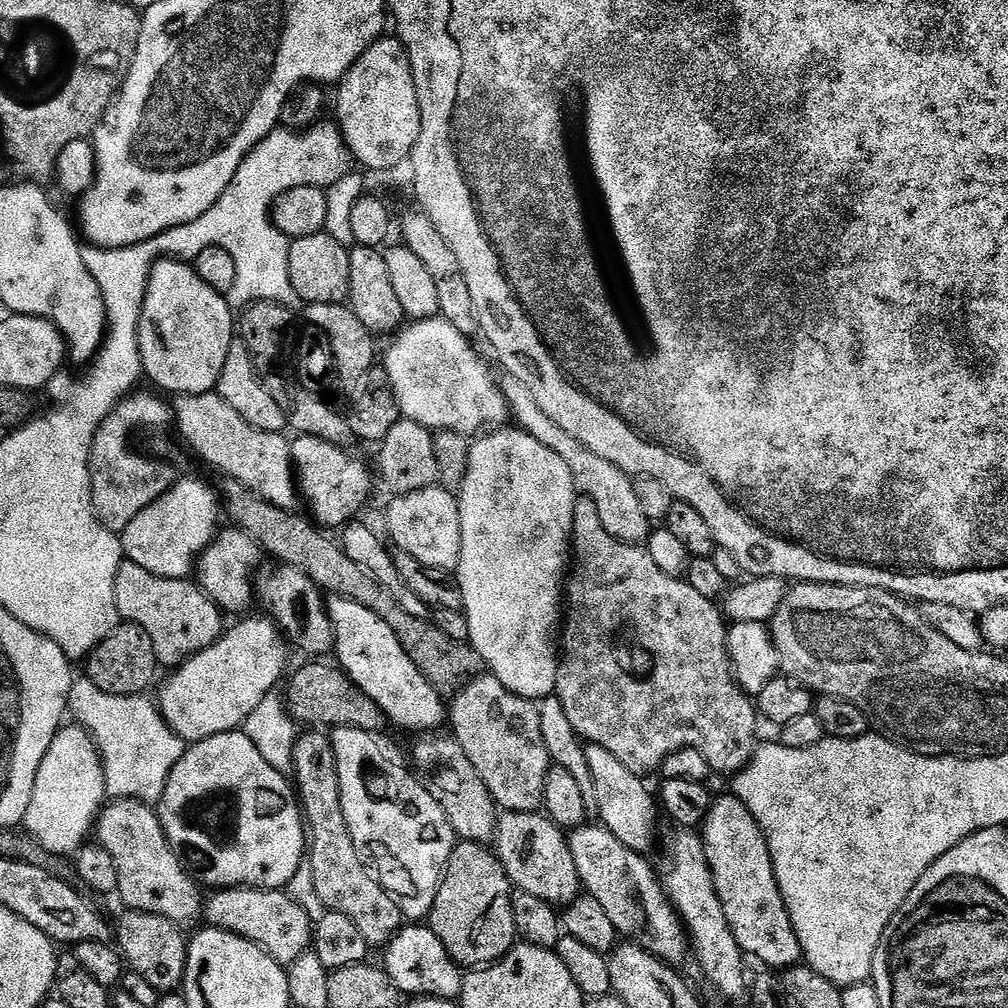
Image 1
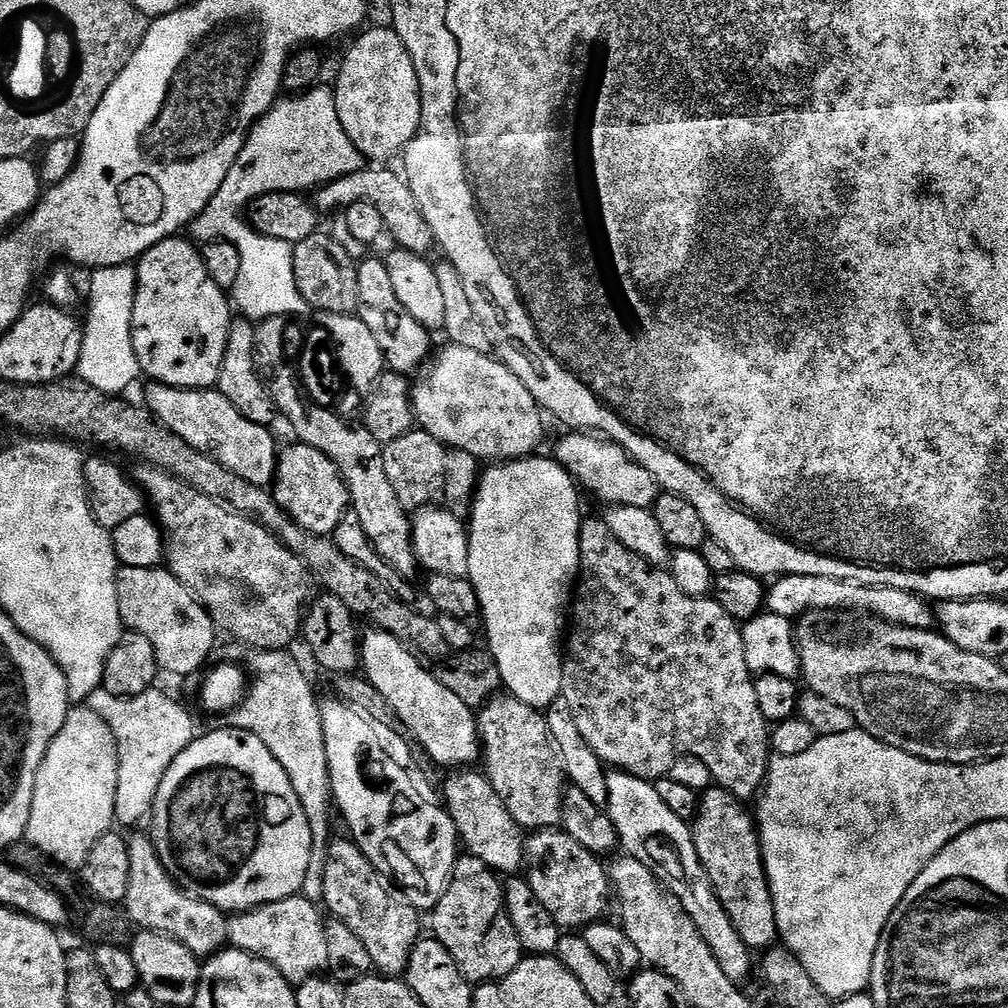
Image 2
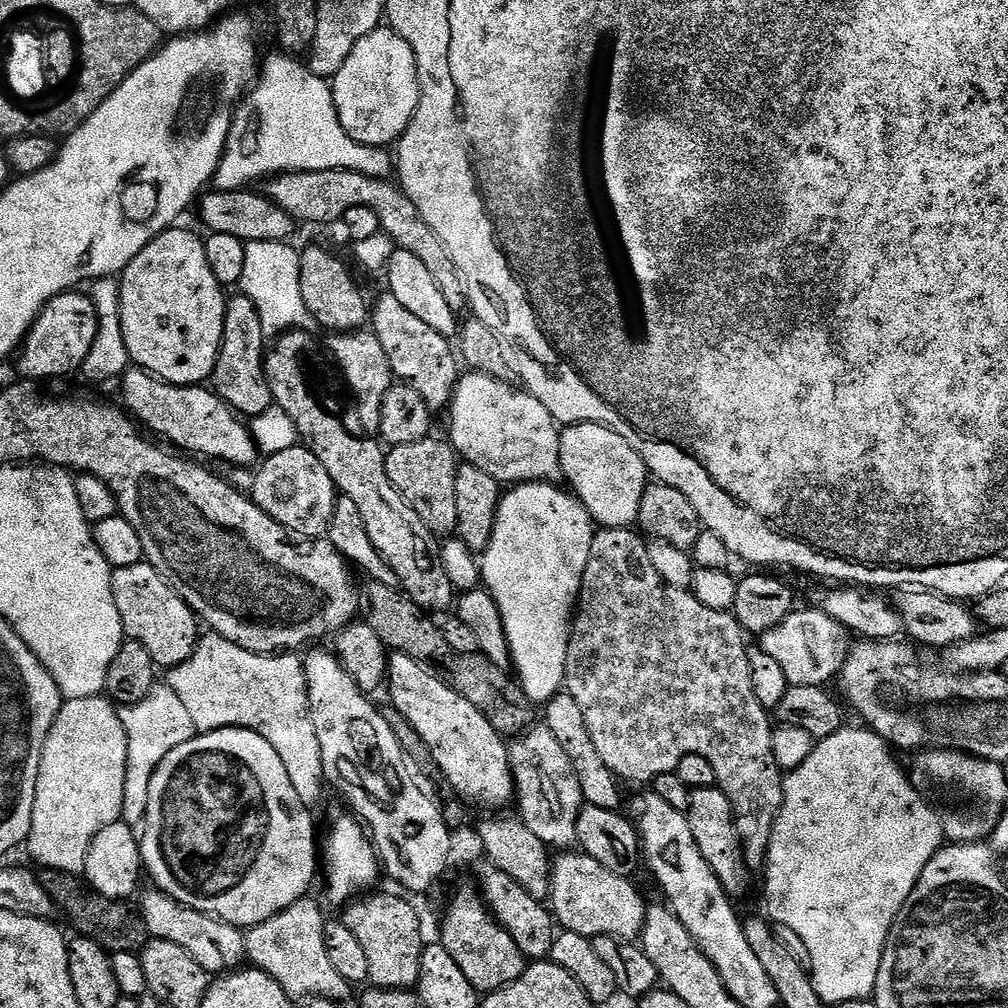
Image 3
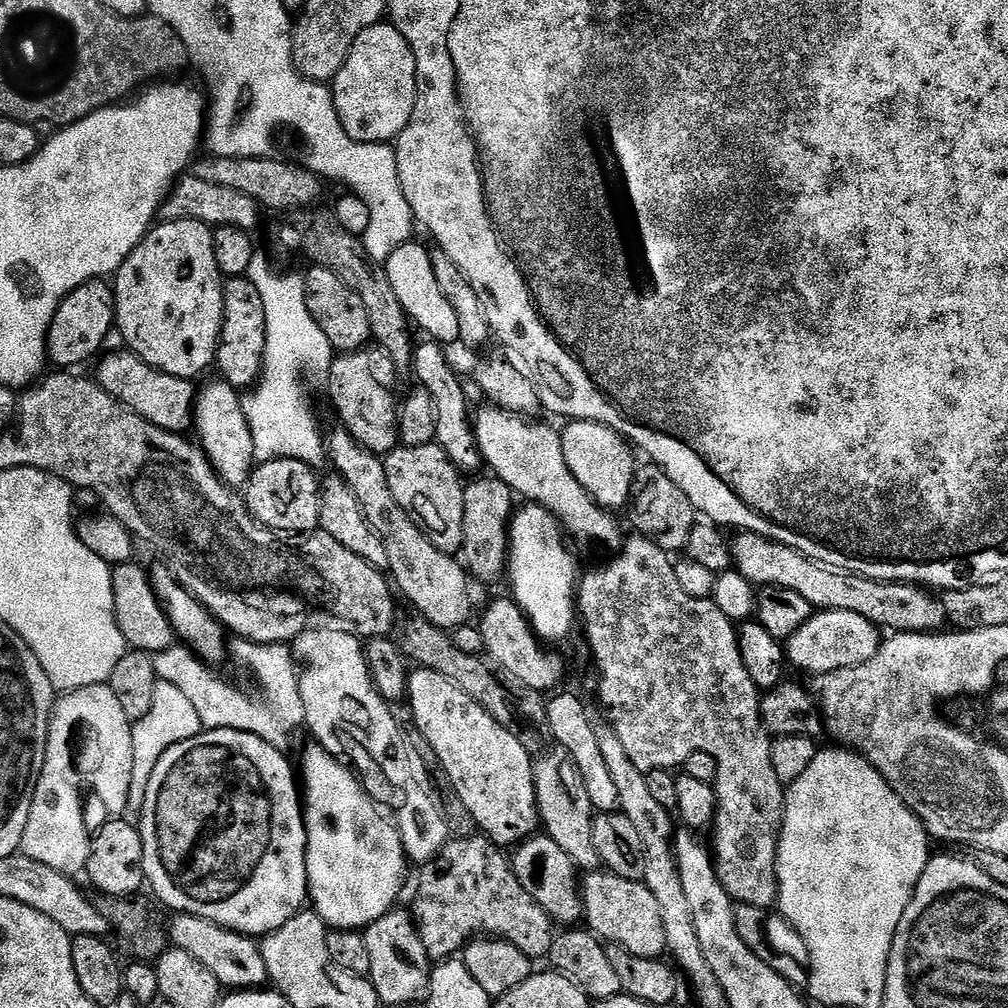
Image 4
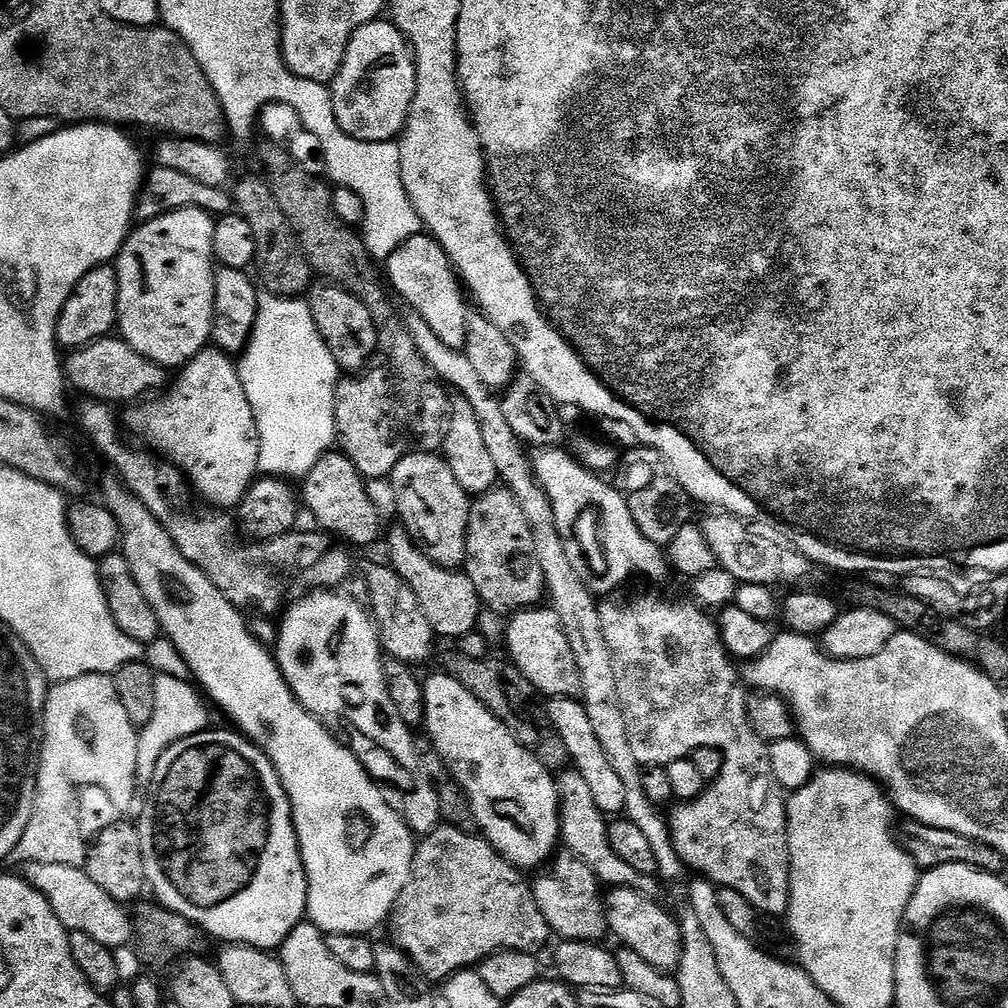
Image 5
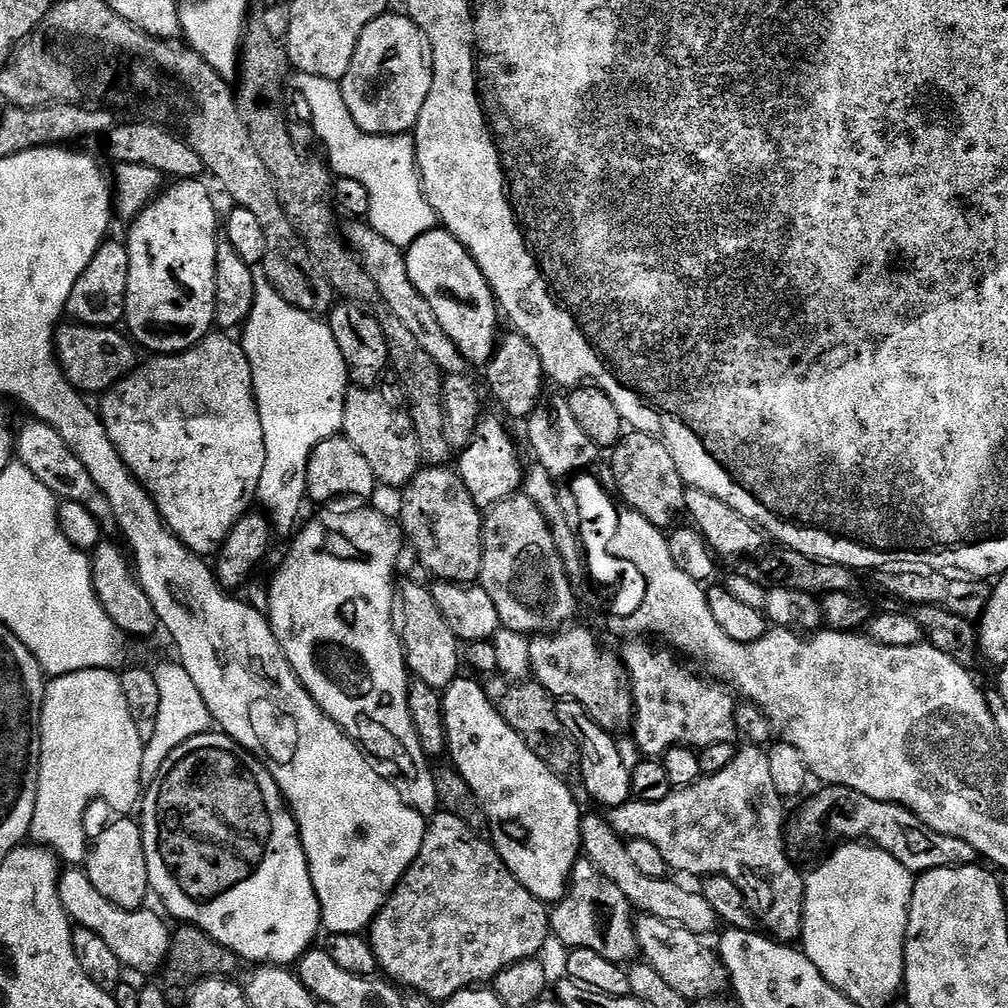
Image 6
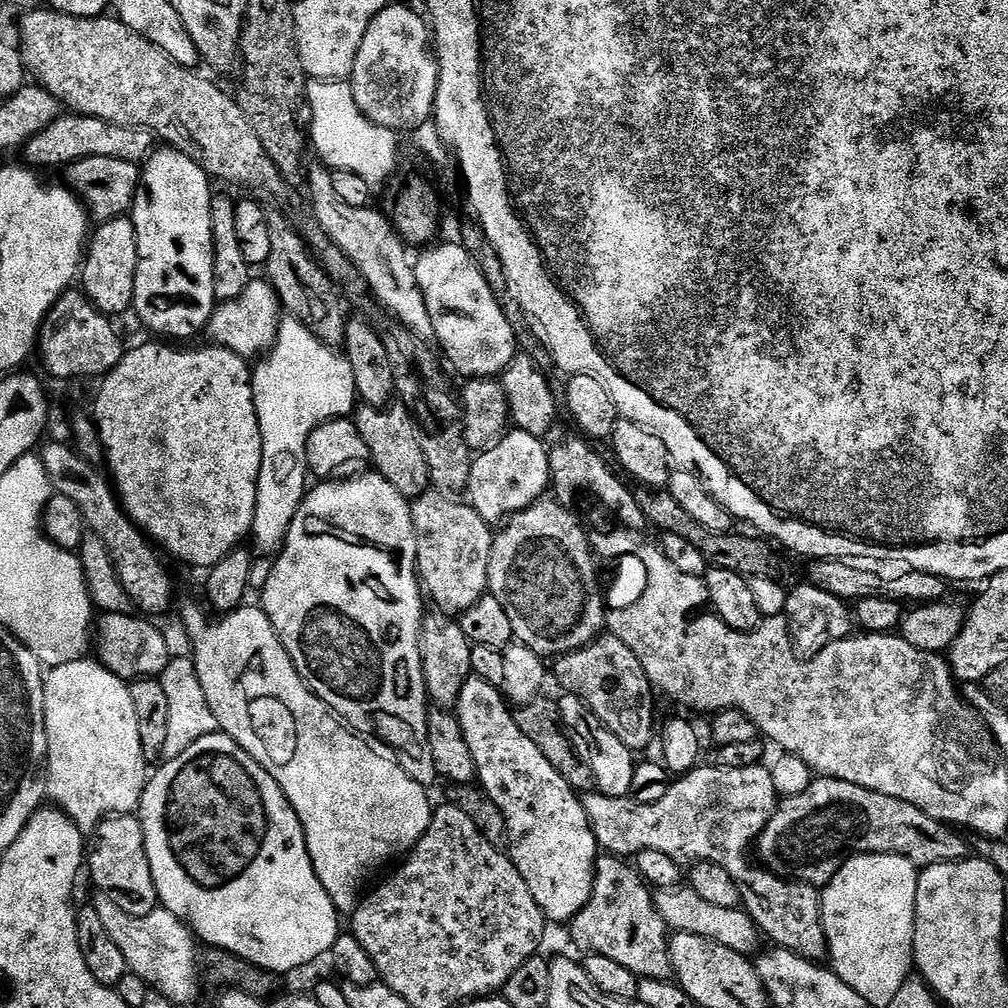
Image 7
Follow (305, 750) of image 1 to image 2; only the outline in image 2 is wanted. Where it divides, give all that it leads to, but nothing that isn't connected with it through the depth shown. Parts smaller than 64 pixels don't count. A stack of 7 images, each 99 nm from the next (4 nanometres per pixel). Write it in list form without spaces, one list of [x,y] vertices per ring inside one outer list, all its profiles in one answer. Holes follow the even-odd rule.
[[[345,838],[345,840],[333,839],[328,846],[322,904],[325,909],[328,907],[332,911],[331,915],[335,919],[346,922],[346,926],[350,926],[352,933],[365,944],[366,950],[370,954],[373,969],[379,975],[400,978],[407,973],[410,954],[414,950],[416,943],[422,938],[422,932],[420,932],[421,909],[415,908],[408,901],[407,896],[387,876],[383,876],[373,866],[370,858],[366,858],[366,854],[362,854],[362,850],[356,845],[355,840],[351,838]]]

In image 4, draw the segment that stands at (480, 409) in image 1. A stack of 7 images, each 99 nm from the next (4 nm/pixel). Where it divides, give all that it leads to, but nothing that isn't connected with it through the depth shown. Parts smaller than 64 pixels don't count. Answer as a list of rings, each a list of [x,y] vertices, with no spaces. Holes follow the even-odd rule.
[[[495,406],[487,407],[475,413],[474,431],[483,463],[492,467],[489,468],[491,475],[506,482],[506,486],[510,486],[517,497],[525,496],[525,501],[541,504],[553,512],[573,541],[576,539],[584,544],[588,536],[593,536],[596,540],[605,540],[612,550],[619,549],[622,544],[620,524],[612,517],[615,515],[611,511],[596,503],[571,472],[563,456],[561,433],[548,424],[532,424],[536,422],[515,412],[504,412]]]

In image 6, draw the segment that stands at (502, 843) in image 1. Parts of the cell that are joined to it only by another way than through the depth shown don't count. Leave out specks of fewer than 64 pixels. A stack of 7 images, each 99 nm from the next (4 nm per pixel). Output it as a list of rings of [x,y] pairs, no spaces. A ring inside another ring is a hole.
[[[640,914],[635,917],[635,921],[636,941],[643,963],[654,966],[658,975],[674,990],[678,990],[678,994],[690,1002],[699,1002],[723,997],[724,991],[729,991],[728,971],[724,969],[724,963],[713,949],[711,952],[704,945],[707,943],[701,937],[676,924],[662,922],[662,918]]]

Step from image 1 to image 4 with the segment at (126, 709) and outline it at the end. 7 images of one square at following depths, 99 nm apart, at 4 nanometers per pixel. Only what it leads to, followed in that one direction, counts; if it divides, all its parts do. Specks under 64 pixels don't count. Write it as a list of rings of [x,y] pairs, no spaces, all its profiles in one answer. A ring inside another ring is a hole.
[[[157,680],[154,686],[154,706],[146,713],[146,718],[135,721],[132,725],[132,741],[134,742],[134,766],[130,774],[130,794],[128,795],[128,812],[140,814],[144,811],[146,790],[150,787],[150,774],[154,774],[154,766],[158,766],[158,758],[170,750],[170,746],[178,746],[178,742],[186,742],[199,736],[202,729],[194,705],[170,682]]]

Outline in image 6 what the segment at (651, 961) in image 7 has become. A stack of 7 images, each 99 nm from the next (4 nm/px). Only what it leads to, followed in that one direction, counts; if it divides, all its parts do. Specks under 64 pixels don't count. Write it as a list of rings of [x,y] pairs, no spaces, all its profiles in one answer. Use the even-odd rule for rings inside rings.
[[[586,858],[577,860],[572,878],[568,885],[568,893],[550,912],[550,932],[565,944],[565,949],[581,948],[595,950],[602,958],[610,958],[610,962],[627,965],[637,959],[640,947],[636,941],[636,921],[632,904]]]

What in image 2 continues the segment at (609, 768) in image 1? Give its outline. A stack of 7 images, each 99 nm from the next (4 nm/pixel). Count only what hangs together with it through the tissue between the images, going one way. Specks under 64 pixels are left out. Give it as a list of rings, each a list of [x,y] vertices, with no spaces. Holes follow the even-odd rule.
[[[612,770],[608,772],[608,817],[614,822],[616,833],[620,835],[620,844],[627,855],[633,856],[642,866],[654,873],[668,887],[668,892],[682,902],[682,910],[690,914],[698,934],[706,938],[706,946],[718,958],[718,966],[738,985],[745,983],[751,972],[754,972],[754,956],[738,938],[730,914],[722,906],[702,862],[698,850],[694,850],[694,838],[689,821],[678,818],[658,794],[655,783],[650,779],[643,780],[640,774]]]

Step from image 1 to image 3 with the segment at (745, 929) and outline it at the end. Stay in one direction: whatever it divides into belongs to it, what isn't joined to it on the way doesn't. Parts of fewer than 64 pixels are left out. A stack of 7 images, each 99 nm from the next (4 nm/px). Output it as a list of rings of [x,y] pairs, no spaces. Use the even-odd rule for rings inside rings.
[[[693,788],[686,815],[690,822],[690,834],[694,834],[694,842],[698,842],[698,850],[702,850],[702,858],[706,858],[718,882],[722,882],[728,895],[733,898],[746,895],[752,888],[754,872],[744,860],[744,847],[738,838],[730,798],[726,798],[721,788]]]

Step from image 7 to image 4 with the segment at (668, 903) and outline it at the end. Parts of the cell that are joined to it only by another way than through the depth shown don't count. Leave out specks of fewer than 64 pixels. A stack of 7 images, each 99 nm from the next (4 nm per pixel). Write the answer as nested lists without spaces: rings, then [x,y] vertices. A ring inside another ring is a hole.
[[[556,746],[537,755],[532,770],[543,831],[554,842],[558,842],[558,846],[562,846],[566,854],[570,854],[577,869],[599,869],[601,863],[594,850],[592,838],[594,809],[590,802],[590,794],[586,794],[586,782],[582,782],[582,774],[578,774],[578,766],[574,758],[570,758],[570,754],[564,748]]]

